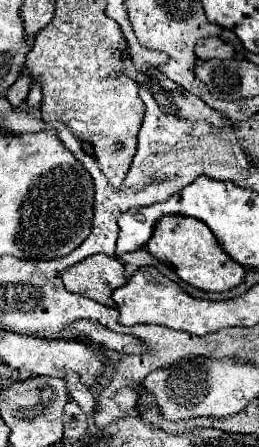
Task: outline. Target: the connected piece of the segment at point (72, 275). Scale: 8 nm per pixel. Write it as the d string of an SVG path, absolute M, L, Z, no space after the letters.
M94 254L62 272L66 290L92 298L100 304L114 306L112 292L126 282L124 266L106 254Z

